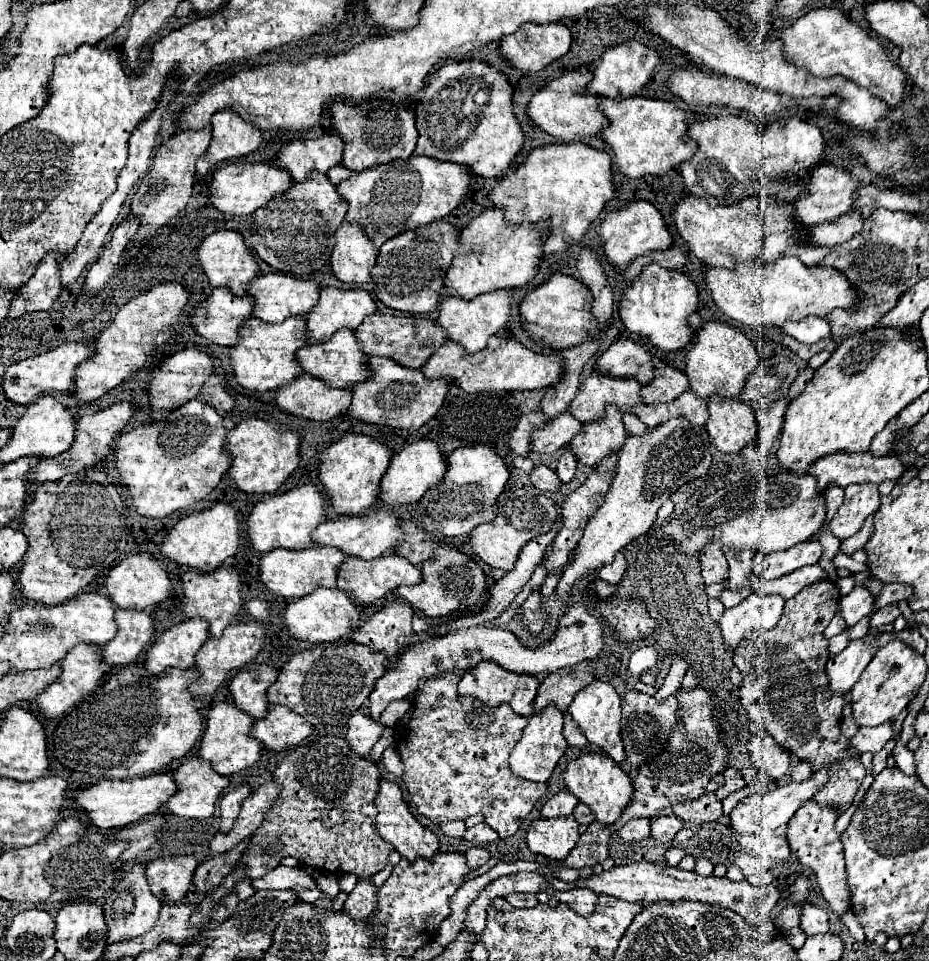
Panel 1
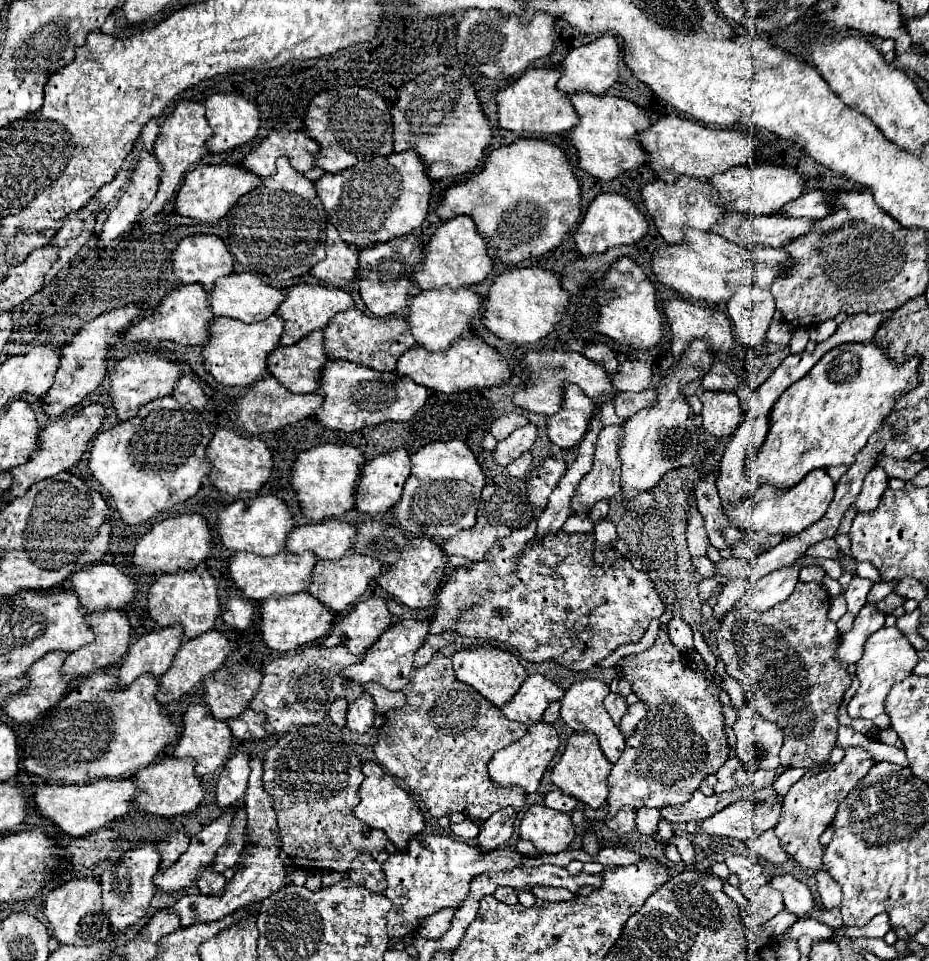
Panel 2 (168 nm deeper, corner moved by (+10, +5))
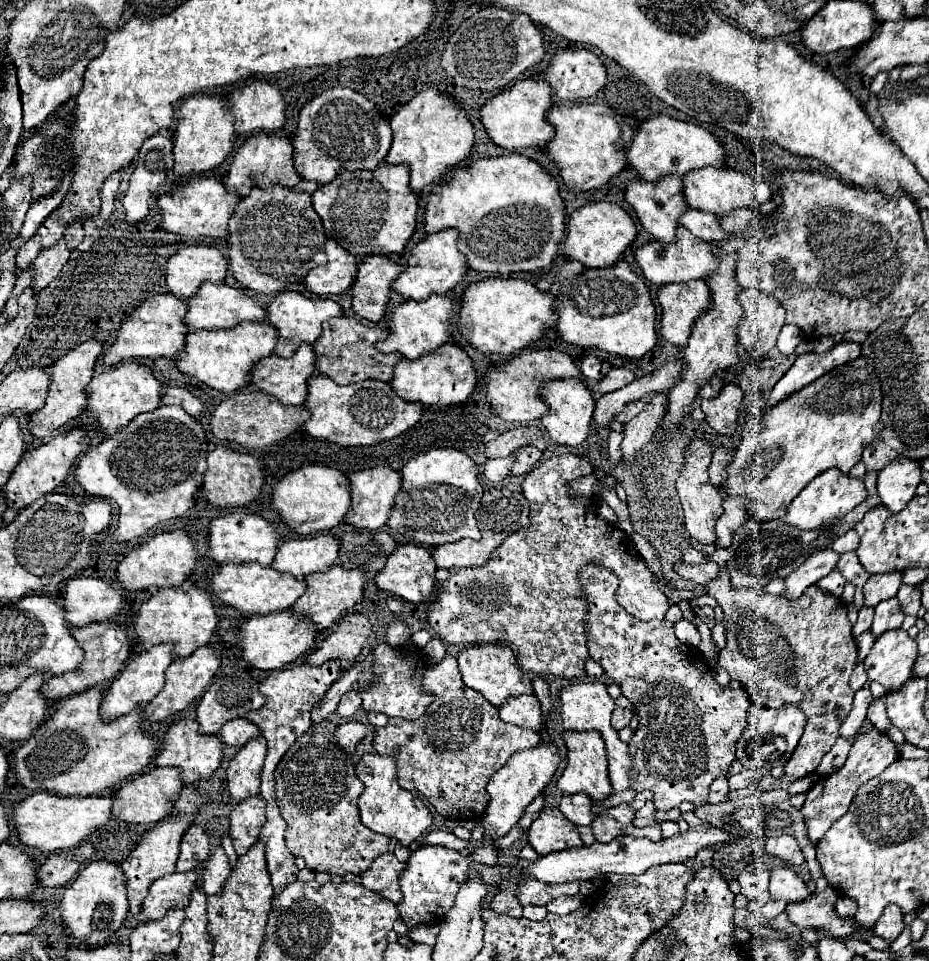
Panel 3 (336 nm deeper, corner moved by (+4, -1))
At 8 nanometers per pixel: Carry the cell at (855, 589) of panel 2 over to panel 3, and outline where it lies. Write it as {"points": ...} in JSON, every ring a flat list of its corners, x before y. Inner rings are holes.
{"points":[[892,571,882,575,870,575,868,583,864,585,864,605,876,607,884,599,892,599,898,593,898,587,902,585,904,571]]}

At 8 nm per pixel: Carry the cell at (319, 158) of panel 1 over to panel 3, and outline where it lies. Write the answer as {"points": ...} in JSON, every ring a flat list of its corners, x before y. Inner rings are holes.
{"points":[[266,133,266,135,252,135,244,141,244,145,236,151,232,159,224,185,228,191,246,197,254,187,262,187,262,189,270,189,272,185,294,187,298,181,302,181,302,177,296,173,292,163,292,143,286,137,276,137]]}

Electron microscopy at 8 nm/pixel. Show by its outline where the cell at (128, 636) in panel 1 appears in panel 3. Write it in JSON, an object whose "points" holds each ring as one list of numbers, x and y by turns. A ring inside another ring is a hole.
{"points":[[92,623,92,625,86,625,86,627,72,627,72,635,84,651,84,661,82,661,80,669,70,671,70,673,60,675,60,677,50,677,42,685,42,695,48,701,64,699,64,697,70,697,74,693,96,687,96,685,104,683,108,679,114,679,122,671,124,663,130,657,130,641,128,641,126,633,116,623]]}

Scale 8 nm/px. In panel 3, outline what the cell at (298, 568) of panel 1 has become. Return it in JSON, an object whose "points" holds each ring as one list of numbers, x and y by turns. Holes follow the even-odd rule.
{"points":[[244,563,240,567,222,565,218,571,214,571,212,591,224,605,238,609,242,615,268,615,284,611,286,607,294,605,296,599,306,591,306,583,290,573,278,573,272,567,260,567,258,563]]}

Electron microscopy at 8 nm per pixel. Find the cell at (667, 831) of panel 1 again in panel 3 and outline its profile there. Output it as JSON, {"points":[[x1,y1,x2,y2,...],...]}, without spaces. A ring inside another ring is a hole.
{"points":[[648,801,648,803,646,803,642,809,638,809,638,811,636,811,636,815,634,815,634,825,636,825,636,827,648,827,648,825,656,825,654,811,656,811,654,803,652,803,652,801]]}

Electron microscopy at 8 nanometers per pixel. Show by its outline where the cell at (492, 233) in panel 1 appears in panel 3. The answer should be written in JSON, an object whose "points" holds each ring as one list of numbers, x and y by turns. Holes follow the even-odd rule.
{"points":[[444,229,438,233,428,235,426,239,422,239,408,257,406,269,402,271,402,275,398,275,398,279,392,283,392,291,422,301,428,299,432,293,446,293,452,287,456,287,456,283,468,273,466,269,466,259,464,255,458,251,456,247,458,241,458,231,456,229]]}

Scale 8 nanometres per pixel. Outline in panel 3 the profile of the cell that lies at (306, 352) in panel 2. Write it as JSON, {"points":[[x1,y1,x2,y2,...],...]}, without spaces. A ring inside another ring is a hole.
{"points":[[302,343,292,357,266,357,250,371,252,385,276,397,282,405,302,405,308,389,306,379,314,373,314,351,312,345]]}

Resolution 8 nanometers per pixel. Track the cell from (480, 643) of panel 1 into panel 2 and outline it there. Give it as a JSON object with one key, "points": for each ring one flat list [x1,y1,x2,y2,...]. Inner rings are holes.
{"points":[[362,689,360,697,350,703,348,707,348,715,346,715,346,727,354,733,366,733,372,725,374,725,374,701,372,701,372,695]]}

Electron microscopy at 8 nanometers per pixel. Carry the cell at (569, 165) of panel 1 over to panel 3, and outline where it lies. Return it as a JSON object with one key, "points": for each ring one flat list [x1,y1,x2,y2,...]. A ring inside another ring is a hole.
{"points":[[510,153,510,155,502,155,502,157,482,157,478,159,476,163,468,165,468,167,462,167,462,169,456,169,450,173,450,181,448,183,438,183,432,193,428,195,428,203,426,203,426,211,424,211,424,229,426,233,438,233,442,229,456,229,460,231,460,239,458,239,458,245,460,245,460,251,462,255,466,257,466,265,468,269,476,271,476,273,498,273,498,275,510,275,510,273,520,273,520,271,536,271,536,269,542,269,546,265,550,265,558,253,558,247,560,247,560,241,564,239,564,231,562,229,564,225,564,203,558,195,558,183,534,161,526,159,524,155,516,155,516,153]]}

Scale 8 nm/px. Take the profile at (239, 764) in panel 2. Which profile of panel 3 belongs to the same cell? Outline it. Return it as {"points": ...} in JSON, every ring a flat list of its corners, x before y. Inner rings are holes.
{"points":[[256,737,254,741,246,743,236,757,228,765,228,791,234,801,244,801,258,793,260,787,260,771,266,757,266,739]]}

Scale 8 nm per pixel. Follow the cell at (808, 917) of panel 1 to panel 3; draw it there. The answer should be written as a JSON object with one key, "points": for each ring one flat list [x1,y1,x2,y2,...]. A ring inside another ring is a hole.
{"points":[[774,867,770,871,770,895,772,899,800,903,810,895,810,891,806,889,806,883,790,867]]}

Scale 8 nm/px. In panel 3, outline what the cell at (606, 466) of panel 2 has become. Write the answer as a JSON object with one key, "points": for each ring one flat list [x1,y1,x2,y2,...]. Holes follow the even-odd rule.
{"points":[[666,391,656,393,646,403,646,409,638,413,630,423,626,423,626,435,620,445,622,457,626,461,634,459,634,455,644,447,644,437,652,437,656,427,666,415]]}

